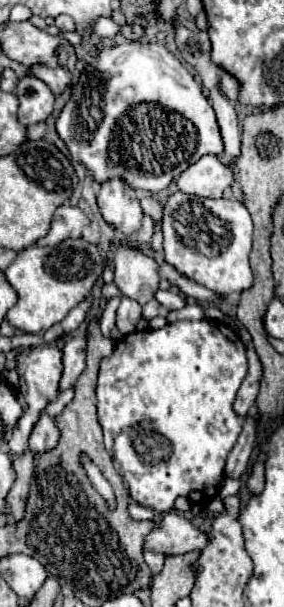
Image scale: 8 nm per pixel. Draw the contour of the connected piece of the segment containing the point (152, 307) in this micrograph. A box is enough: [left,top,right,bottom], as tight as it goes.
[143,299,169,321]

